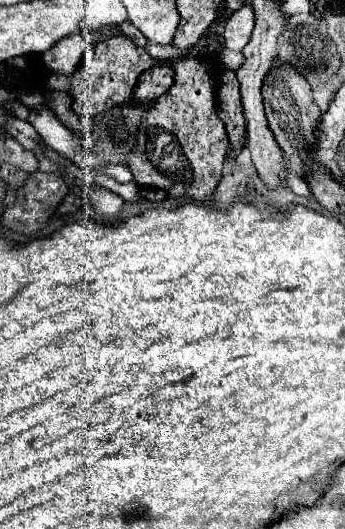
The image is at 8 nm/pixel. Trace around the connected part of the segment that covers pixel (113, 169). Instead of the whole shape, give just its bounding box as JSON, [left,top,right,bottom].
[104,164,132,182]

